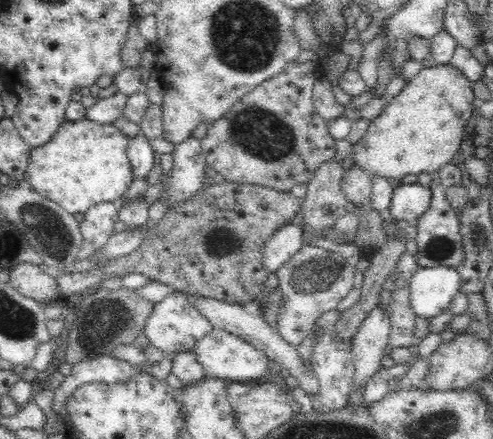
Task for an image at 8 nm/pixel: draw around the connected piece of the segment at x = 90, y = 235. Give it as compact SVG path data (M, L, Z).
M102 202L90 207L79 223L83 241L79 248L82 258L94 256L106 240L114 234L114 223L119 220L117 203Z

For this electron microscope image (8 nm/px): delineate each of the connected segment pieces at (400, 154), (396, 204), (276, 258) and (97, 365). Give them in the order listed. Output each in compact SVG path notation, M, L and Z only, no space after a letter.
M452 62L424 67L408 80L402 91L388 102L376 118L370 121L364 136L352 145L352 158L355 164L365 170L371 178L381 176L386 179L400 180L407 174L419 175L421 172L431 174L438 171L451 162L456 152L460 152L464 127L475 108L473 102L472 82L464 77L458 68L452 65Z
M400 183L393 188L389 211L395 220L416 220L428 210L431 201L429 186Z
M288 221L270 237L262 251L262 264L268 272L278 270L302 244L302 232L300 221Z
M100 354L94 358L86 358L72 367L71 373L66 375L64 382L54 390L53 409L63 422L68 414L66 410L63 410L67 406L67 397L76 388L92 382L103 384L127 382L133 380L138 372L139 370L135 366L120 360L120 358L114 358L111 354Z

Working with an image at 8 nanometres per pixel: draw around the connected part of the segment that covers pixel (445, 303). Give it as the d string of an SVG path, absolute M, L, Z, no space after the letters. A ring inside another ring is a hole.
M451 266L418 267L409 280L411 308L418 317L430 319L448 310L459 291L459 274Z

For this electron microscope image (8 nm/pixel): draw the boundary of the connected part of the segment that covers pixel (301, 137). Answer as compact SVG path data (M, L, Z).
M290 62L276 76L261 82L228 112L207 125L201 147L207 166L218 172L218 178L237 183L248 183L290 191L296 184L308 183L325 162L334 159L336 139L328 133L328 122L320 117L312 102L313 84L322 73L321 62Z

